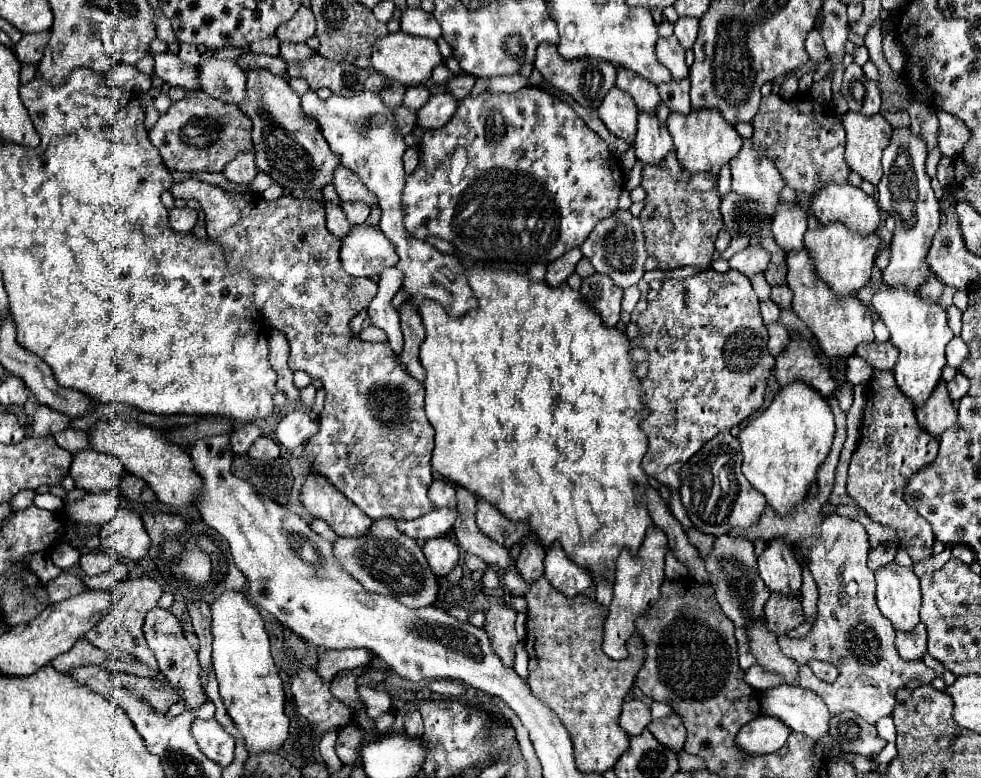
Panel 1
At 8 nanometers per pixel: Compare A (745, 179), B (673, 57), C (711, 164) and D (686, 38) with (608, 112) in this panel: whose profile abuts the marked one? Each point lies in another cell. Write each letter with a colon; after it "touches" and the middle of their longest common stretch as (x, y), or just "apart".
A: apart
B: apart
C: apart
D: apart

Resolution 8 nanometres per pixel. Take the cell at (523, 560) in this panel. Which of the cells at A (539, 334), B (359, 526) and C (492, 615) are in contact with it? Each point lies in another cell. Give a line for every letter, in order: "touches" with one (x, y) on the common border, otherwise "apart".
A: touches (539, 541)
B: apart
C: apart

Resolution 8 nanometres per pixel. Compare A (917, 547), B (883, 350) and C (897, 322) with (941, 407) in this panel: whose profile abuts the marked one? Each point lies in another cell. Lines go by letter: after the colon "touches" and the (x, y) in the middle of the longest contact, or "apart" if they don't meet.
A: touches (923, 427)
B: apart
C: touches (929, 395)

